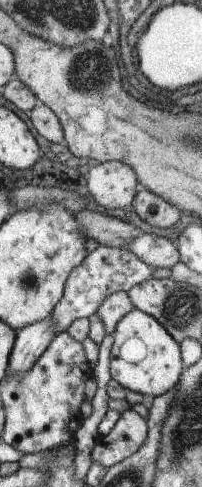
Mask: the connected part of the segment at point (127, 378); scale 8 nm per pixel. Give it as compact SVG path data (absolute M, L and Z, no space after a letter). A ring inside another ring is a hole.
M134 307L130 314L117 324L113 334L110 357L110 374L121 387L153 398L170 392L180 383L186 364L181 356L181 345L153 316Z

